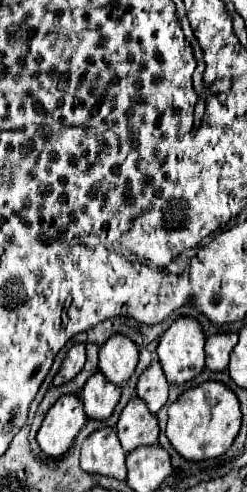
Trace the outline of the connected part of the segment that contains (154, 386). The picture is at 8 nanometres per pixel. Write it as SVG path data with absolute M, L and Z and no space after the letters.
M158 361L146 367L146 371L138 377L136 393L154 415L164 407L168 401L168 381L164 379L164 371Z

